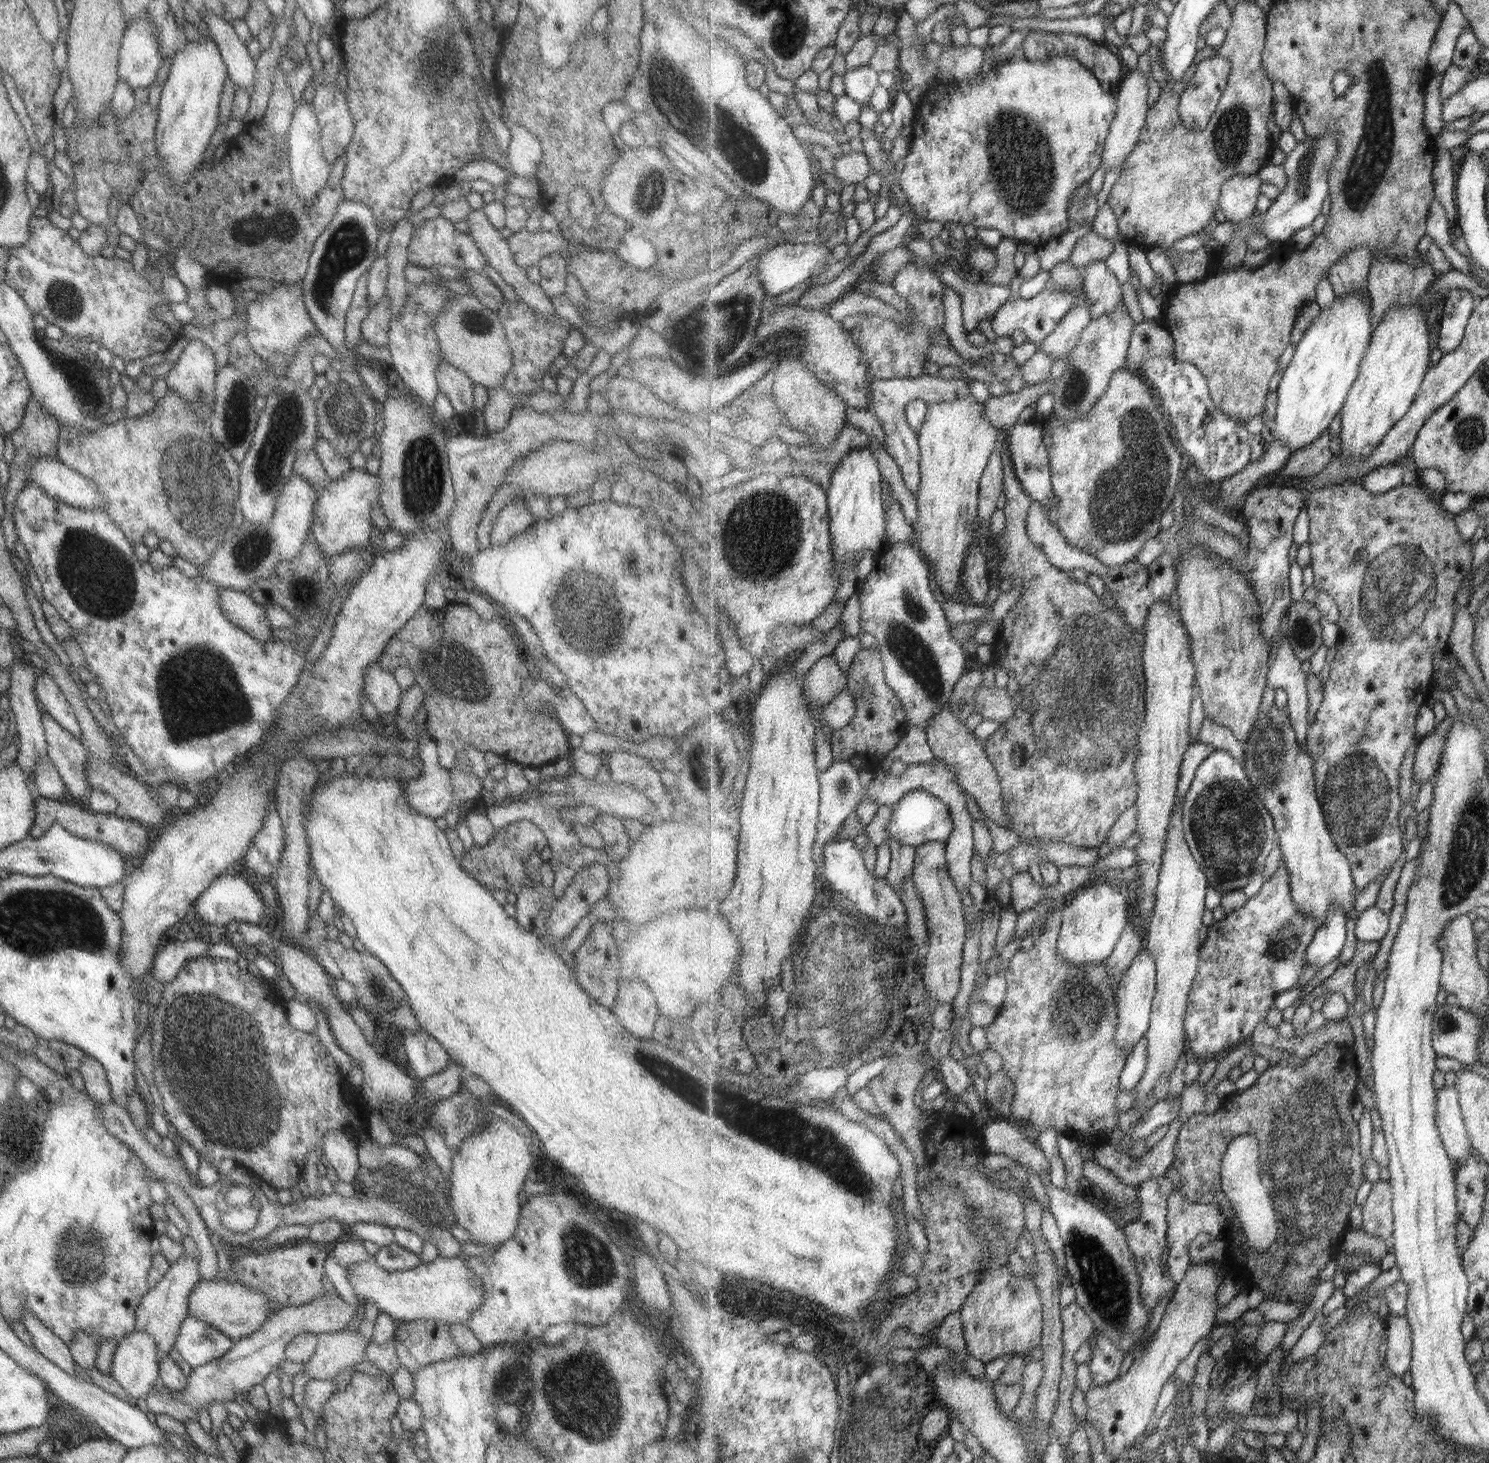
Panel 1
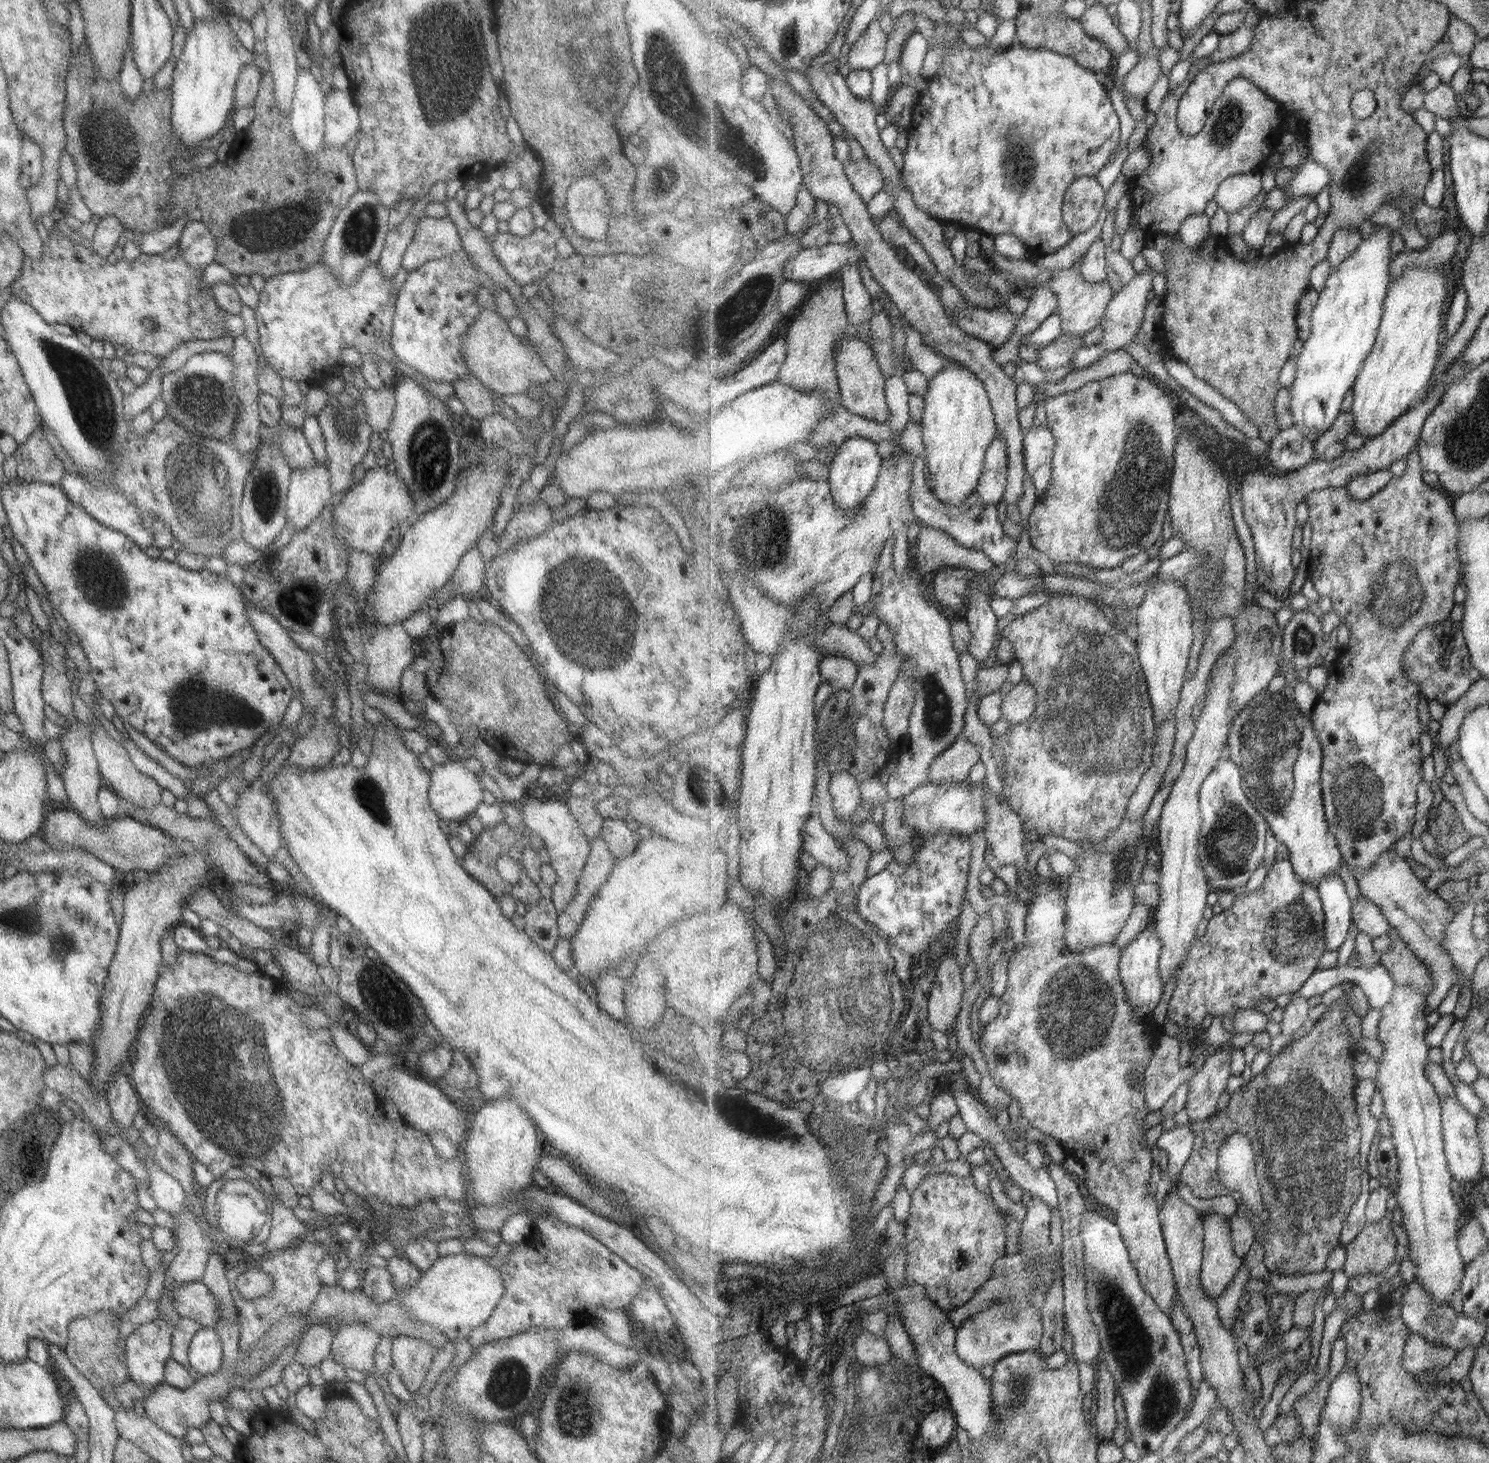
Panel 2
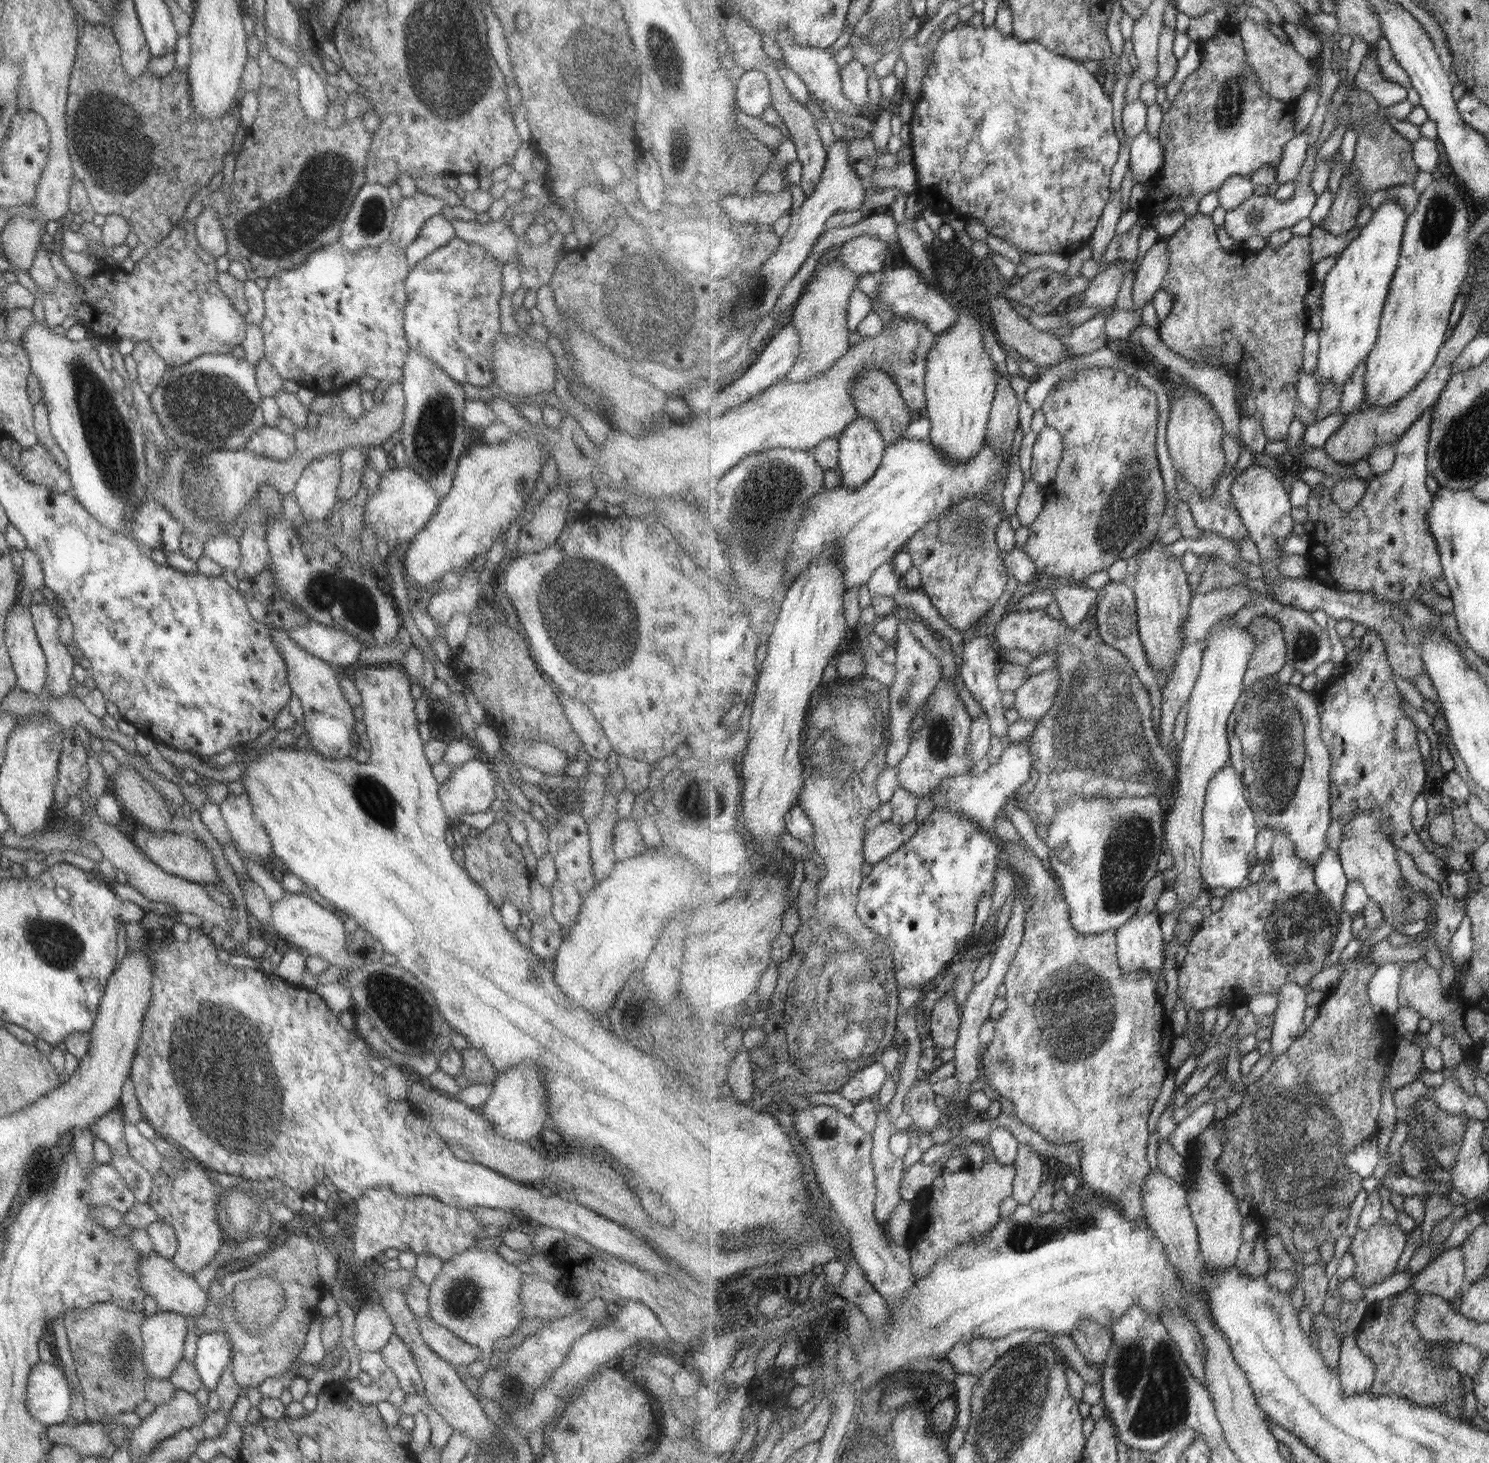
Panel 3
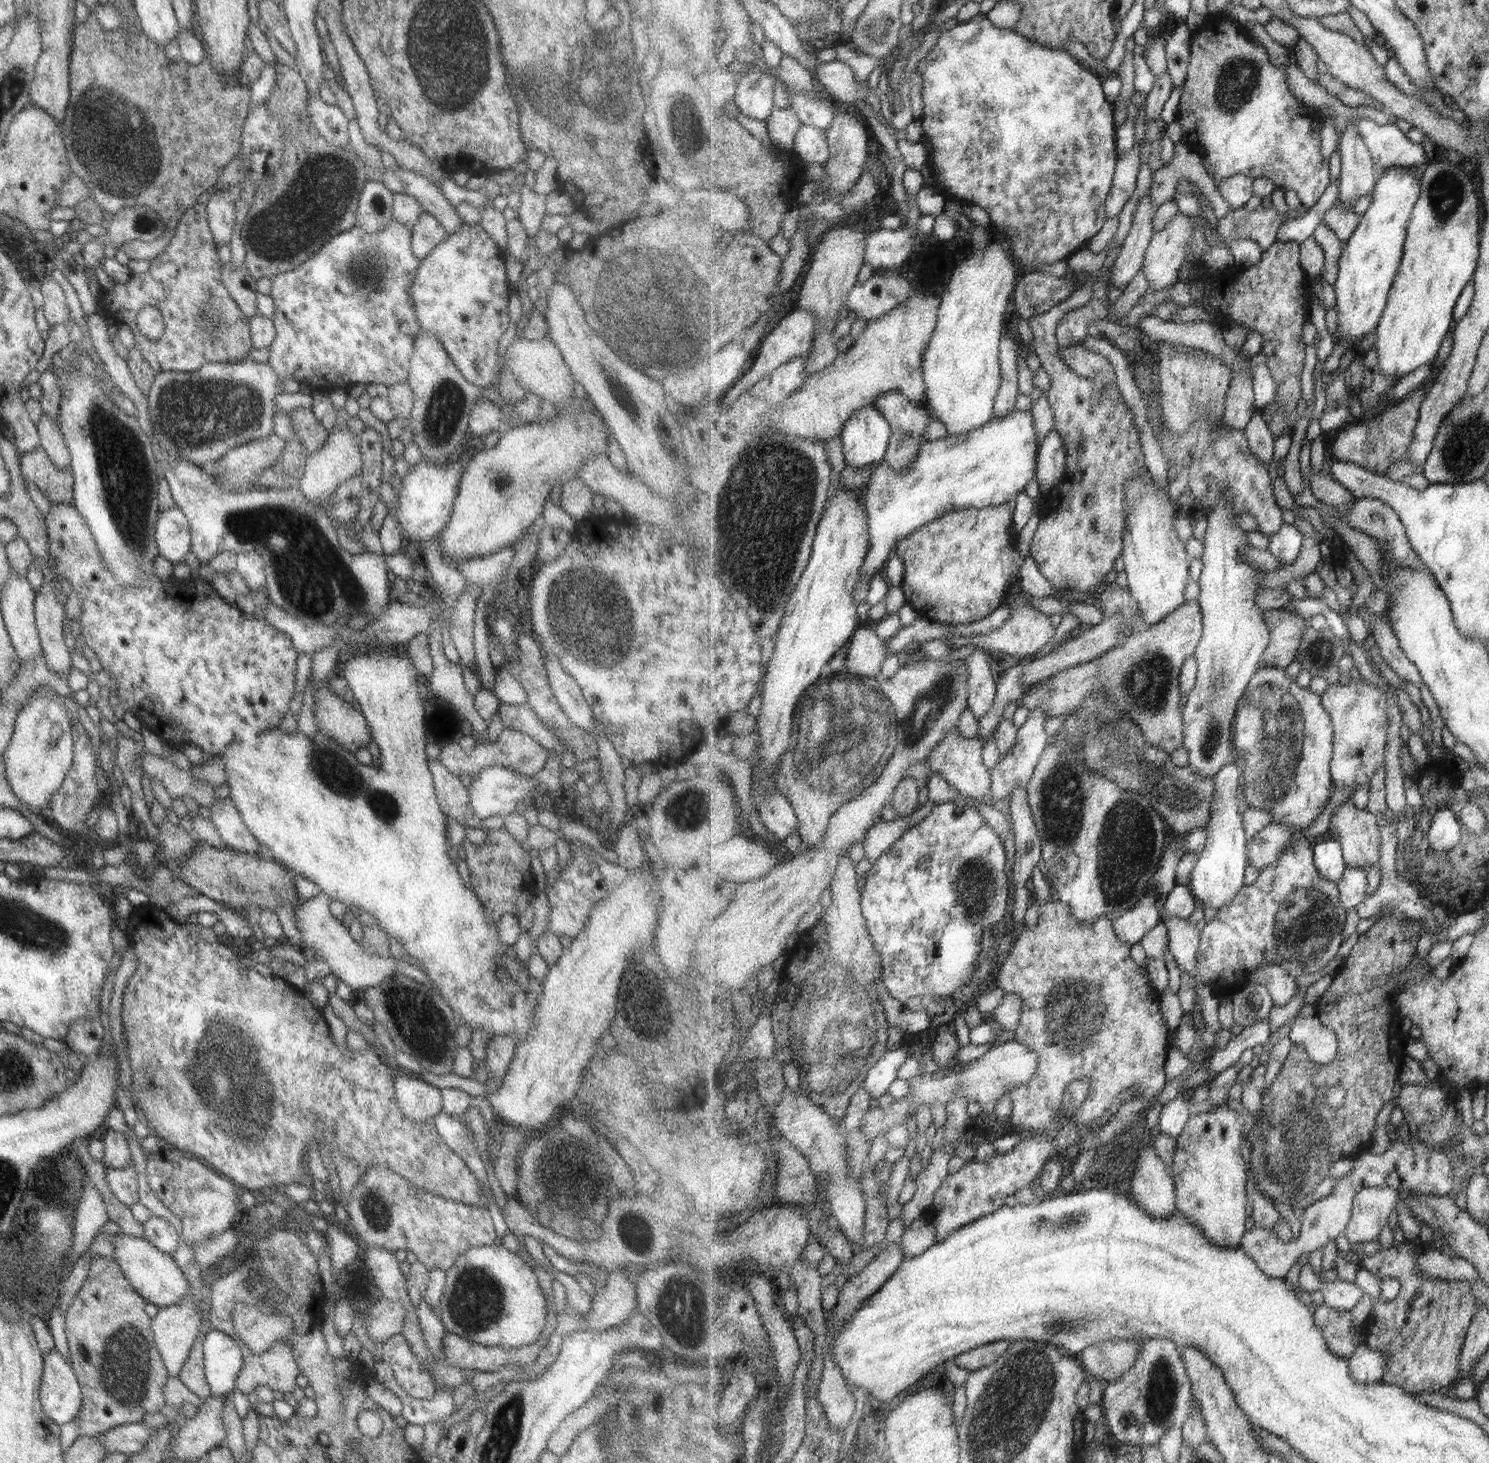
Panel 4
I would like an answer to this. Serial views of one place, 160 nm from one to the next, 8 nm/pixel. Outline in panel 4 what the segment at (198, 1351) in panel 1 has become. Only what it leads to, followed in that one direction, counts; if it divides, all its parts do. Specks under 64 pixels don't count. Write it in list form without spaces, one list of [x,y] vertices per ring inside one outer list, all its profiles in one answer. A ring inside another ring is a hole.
[[[209,1329],[201,1344],[203,1372],[210,1396],[221,1397],[234,1389],[234,1382],[243,1363],[239,1346],[218,1330]]]

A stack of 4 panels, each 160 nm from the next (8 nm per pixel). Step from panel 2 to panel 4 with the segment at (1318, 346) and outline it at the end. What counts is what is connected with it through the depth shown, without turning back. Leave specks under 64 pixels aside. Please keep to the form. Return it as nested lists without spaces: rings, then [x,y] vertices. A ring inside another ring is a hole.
[[[1391,167],[1382,171],[1371,194],[1369,210],[1344,246],[1333,286],[1337,293],[1336,307],[1339,310],[1339,337],[1335,346],[1345,337],[1345,352],[1354,351],[1357,354],[1355,342],[1368,332],[1376,330],[1383,318],[1395,277],[1402,265],[1407,227],[1410,225],[1414,206],[1418,204],[1419,194],[1421,182],[1412,167]]]

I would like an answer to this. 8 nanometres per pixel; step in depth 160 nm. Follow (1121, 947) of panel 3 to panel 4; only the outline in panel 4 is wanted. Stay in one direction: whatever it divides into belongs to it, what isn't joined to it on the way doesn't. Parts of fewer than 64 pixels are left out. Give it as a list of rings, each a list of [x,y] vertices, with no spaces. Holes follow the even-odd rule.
[[[1146,895],[1129,912],[1112,920],[1117,938],[1121,942],[1129,946],[1140,944],[1143,938],[1162,922],[1163,912],[1158,899],[1161,898]]]

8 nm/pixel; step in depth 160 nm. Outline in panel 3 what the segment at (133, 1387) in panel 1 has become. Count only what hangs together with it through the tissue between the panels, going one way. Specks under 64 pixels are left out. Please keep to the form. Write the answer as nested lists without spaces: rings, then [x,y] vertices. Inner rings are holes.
[[[157,1312],[145,1318],[140,1327],[140,1361],[151,1379],[167,1379],[182,1360],[187,1318]]]

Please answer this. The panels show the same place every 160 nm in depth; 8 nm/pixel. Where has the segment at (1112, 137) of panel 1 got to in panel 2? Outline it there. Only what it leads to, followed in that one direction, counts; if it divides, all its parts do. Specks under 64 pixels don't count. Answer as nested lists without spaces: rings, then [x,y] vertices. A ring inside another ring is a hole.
[[[1154,46],[1146,53],[1141,53],[1137,66],[1125,77],[1125,98],[1133,97],[1145,100],[1147,94],[1153,90],[1155,82],[1163,76],[1161,60],[1159,60],[1159,49]]]

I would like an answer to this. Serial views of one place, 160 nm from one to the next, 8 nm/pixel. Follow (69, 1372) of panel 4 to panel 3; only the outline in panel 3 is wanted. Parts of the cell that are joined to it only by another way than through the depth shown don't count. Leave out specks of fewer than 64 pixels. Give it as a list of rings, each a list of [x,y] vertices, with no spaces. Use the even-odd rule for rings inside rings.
[[[39,1362],[28,1374],[25,1410],[46,1428],[67,1422],[72,1410],[63,1372],[52,1363]]]

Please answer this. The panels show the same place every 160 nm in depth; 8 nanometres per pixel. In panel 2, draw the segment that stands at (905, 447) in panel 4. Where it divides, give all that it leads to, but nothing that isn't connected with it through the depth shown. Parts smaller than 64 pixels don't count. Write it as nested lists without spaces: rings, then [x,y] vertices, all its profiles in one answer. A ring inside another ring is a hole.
[[[857,334],[843,337],[837,346],[835,362],[837,362],[838,382],[842,392],[842,406],[847,407],[847,410],[853,414],[868,418],[873,422],[887,423],[892,417],[885,394],[888,379],[883,376],[883,370],[870,344],[860,340]]]

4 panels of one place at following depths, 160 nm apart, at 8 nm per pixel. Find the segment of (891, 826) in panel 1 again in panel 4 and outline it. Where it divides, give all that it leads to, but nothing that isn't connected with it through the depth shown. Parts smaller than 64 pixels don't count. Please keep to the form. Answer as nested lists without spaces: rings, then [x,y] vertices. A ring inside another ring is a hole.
[[[1037,707],[1035,710],[1030,711],[1027,722],[1018,730],[1016,745],[1013,747],[1012,752],[1003,755],[1002,761],[991,769],[991,794],[993,794],[994,803],[1003,799],[1010,802],[1019,785],[1026,787],[1029,784],[1042,754],[1046,752],[1046,748],[1051,744],[1051,737],[1047,732],[1047,720],[1049,718],[1050,714],[1042,708]]]

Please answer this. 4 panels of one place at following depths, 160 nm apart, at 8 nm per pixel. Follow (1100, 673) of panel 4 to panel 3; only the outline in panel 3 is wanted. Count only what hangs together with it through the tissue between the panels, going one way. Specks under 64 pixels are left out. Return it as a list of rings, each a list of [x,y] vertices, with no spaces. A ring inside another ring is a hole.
[[[1250,584],[1215,589],[1194,596],[1186,624],[1182,626],[1182,644],[1203,641],[1208,632],[1220,622],[1237,614],[1251,603]],[[1057,666],[1035,673],[1018,690],[1017,710],[1022,720],[1041,720],[1056,702],[1061,691],[1062,676]]]

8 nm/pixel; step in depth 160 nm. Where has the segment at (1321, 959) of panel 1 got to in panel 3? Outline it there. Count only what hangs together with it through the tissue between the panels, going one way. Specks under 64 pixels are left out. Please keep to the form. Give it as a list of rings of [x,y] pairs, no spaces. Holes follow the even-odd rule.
[[[1335,848],[1325,850],[1323,858],[1314,866],[1317,886],[1330,898],[1330,903],[1340,914],[1343,899],[1350,881],[1345,873],[1340,854]]]

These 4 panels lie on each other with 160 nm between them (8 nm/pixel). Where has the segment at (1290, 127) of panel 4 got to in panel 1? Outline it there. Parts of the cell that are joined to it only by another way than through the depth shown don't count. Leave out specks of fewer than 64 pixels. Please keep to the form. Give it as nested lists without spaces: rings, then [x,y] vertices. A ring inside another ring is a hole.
[[[1245,1],[1232,10],[1232,17],[1233,24],[1225,42],[1219,47],[1205,46],[1198,52],[1183,80],[1173,81],[1161,88],[1158,101],[1148,110],[1139,142],[1124,162],[1121,175],[1108,195],[1107,203],[1116,212],[1120,230],[1129,245],[1139,245],[1147,250],[1161,247],[1169,251],[1169,247],[1179,238],[1201,232],[1215,218],[1226,181],[1241,173],[1259,173],[1271,158],[1273,147],[1269,134],[1269,114],[1273,108],[1273,82],[1262,63],[1262,54],[1266,50],[1268,13],[1256,3]],[[1214,56],[1222,56],[1232,62],[1227,88],[1207,128],[1202,132],[1185,131],[1179,114],[1181,95],[1200,62]]]

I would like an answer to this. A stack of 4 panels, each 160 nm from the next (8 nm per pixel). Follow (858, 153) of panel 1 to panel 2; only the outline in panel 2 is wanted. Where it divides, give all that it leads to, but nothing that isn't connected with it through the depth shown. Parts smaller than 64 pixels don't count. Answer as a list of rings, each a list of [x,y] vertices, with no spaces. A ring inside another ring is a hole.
[[[856,158],[856,160],[845,161],[845,164],[849,180],[866,202],[886,190],[887,182],[883,171],[869,158]]]

